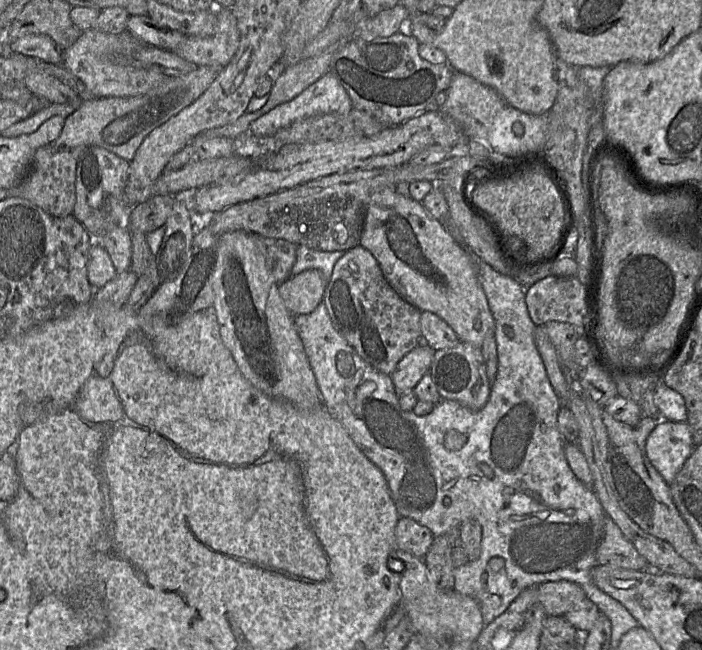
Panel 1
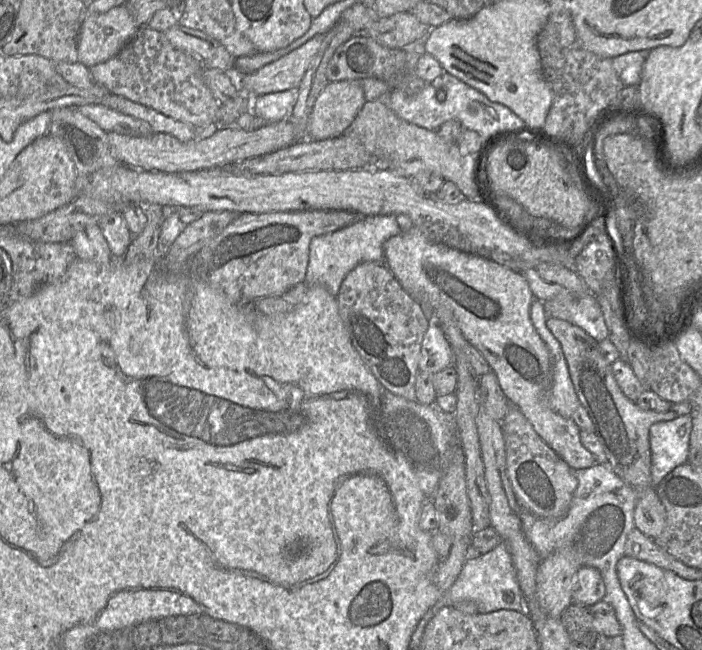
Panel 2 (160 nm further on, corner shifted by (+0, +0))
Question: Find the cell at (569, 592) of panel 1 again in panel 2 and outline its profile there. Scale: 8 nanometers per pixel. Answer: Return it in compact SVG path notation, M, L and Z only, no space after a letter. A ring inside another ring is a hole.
M581 567L572 590L572 603L591 606L603 600L605 584L601 573L593 567Z

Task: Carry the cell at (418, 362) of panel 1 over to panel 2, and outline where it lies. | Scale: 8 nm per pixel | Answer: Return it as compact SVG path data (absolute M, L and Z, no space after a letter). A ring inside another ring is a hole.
M429 325L424 334L419 372L436 373L455 363L455 353L441 326Z

